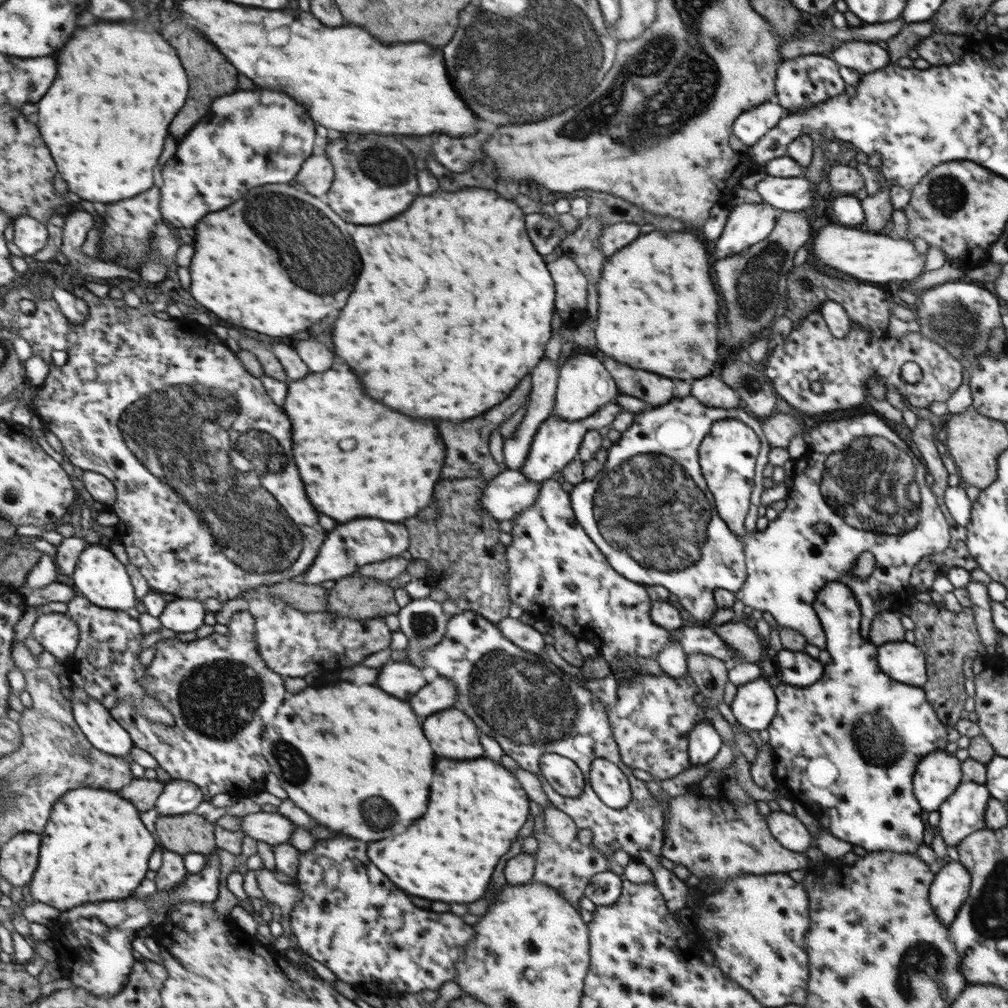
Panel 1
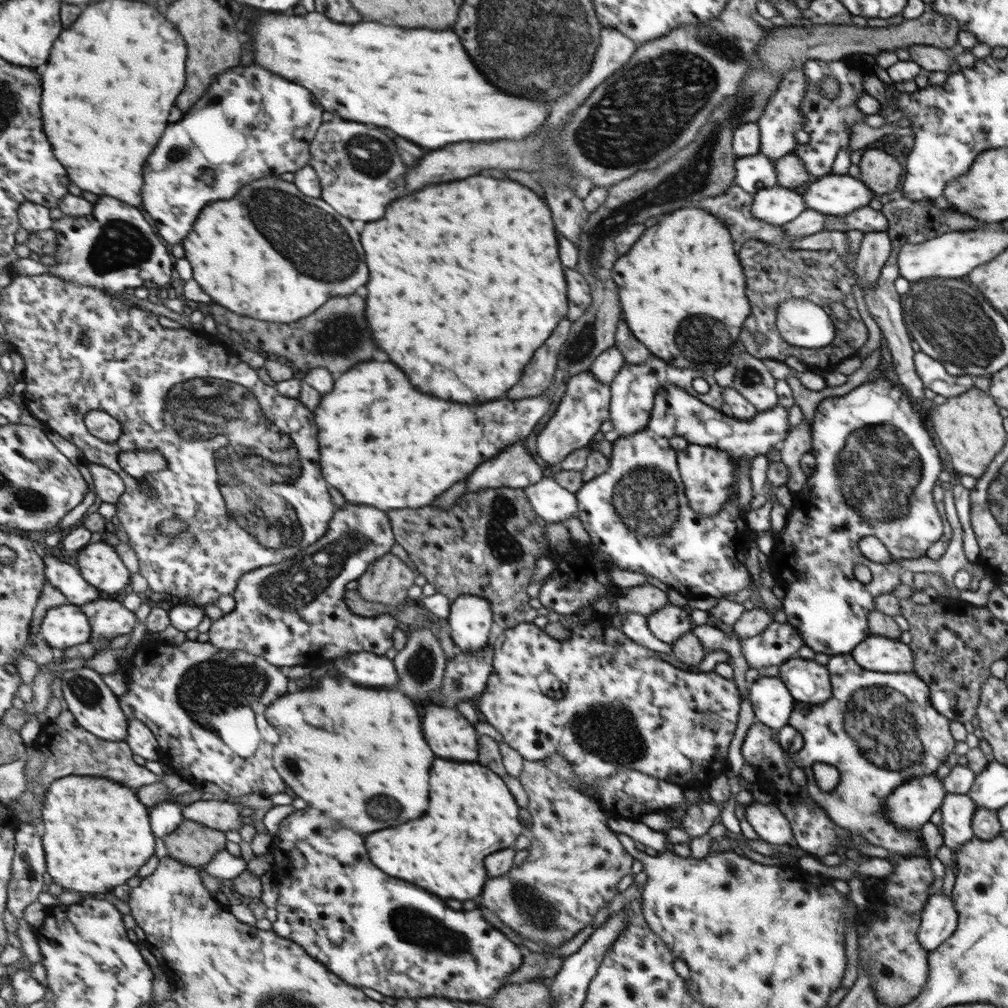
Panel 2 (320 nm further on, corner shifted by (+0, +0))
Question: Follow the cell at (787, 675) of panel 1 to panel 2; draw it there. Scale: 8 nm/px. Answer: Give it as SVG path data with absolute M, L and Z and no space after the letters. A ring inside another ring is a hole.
M793 656L778 668L777 677L787 686L795 703L814 707L831 698L831 675L827 666Z

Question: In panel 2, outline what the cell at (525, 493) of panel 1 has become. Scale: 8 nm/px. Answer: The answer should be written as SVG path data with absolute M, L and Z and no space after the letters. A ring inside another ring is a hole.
M542 477L539 482L526 486L523 490L532 509L546 523L562 523L578 514L575 495L561 488L550 477Z

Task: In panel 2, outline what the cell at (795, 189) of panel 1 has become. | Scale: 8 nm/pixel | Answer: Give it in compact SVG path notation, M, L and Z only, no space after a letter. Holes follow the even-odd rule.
M829 174L810 181L810 185L799 196L801 196L807 210L815 210L815 212L825 216L837 217L848 215L857 211L857 209L868 206L869 201L873 200L877 195L863 181L859 181L857 178L851 178L848 175Z

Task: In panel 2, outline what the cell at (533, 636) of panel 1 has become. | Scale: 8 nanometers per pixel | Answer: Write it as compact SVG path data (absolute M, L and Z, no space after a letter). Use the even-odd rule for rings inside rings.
M599 616L599 622L595 624L593 617L589 621L576 621L569 629L569 637L564 640L556 640L549 637L533 623L519 623L513 628L504 629L491 645L493 657L491 658L491 673L487 678L486 686L474 701L475 710L481 711L485 722L489 723L502 736L502 741L516 750L524 760L544 760L549 755L562 754L567 761L571 761L572 772L577 775L577 785L591 789L591 785L597 779L611 777L622 768L645 773L646 776L656 777L667 783L679 786L682 790L703 789L717 774L725 768L725 756L729 743L733 738L735 722L737 722L737 710L739 710L739 694L734 682L710 672L693 673L684 672L667 664L659 658L657 652L636 644L636 641L627 638L621 629L609 626L607 616Z

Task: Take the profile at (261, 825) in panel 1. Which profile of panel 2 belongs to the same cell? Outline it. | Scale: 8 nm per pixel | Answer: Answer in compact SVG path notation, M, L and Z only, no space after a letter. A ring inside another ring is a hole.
M216 798L198 800L183 806L183 816L221 832L241 828L241 806Z

